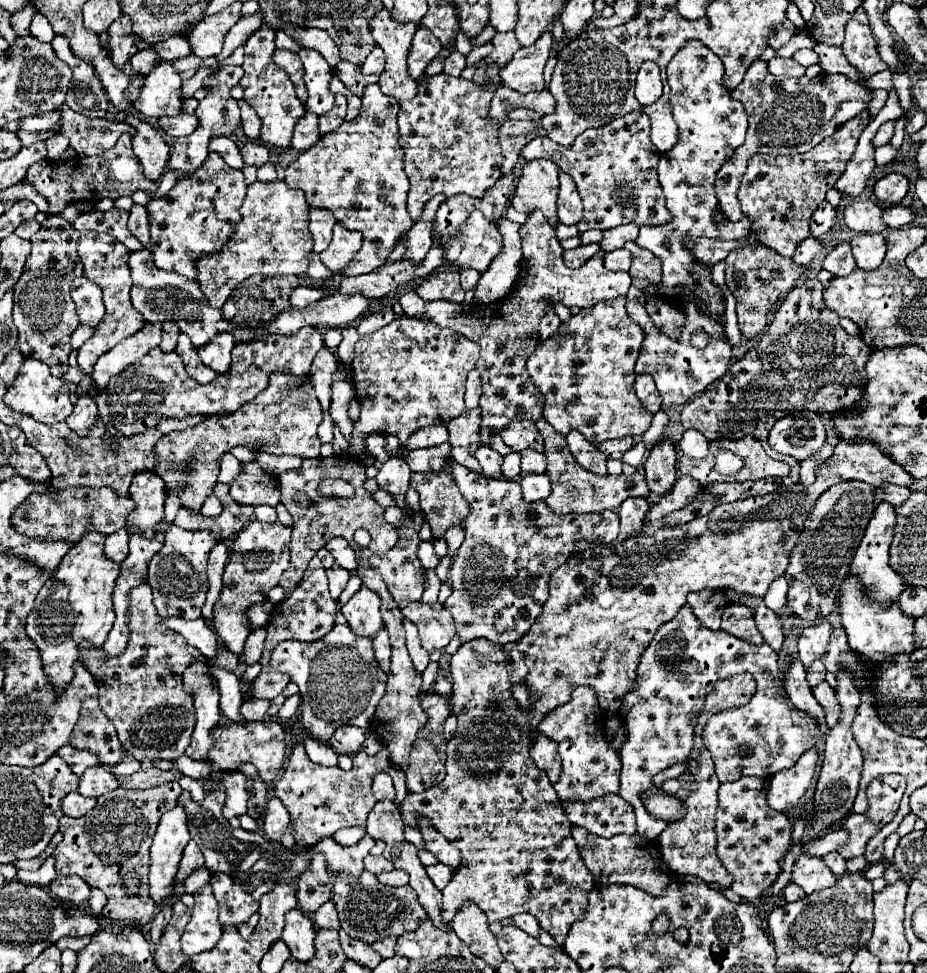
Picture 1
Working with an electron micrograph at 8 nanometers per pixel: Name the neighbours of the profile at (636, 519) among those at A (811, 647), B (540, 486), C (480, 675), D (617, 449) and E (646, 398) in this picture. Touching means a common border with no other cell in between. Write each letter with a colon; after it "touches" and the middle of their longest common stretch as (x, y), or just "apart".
A: apart
B: apart
C: touches (627, 538)
D: apart
E: apart

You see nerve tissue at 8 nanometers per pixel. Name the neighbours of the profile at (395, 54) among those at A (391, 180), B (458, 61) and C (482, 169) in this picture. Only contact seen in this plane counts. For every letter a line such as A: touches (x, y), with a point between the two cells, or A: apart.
A: touches (387, 94)
B: apart
C: touches (416, 93)

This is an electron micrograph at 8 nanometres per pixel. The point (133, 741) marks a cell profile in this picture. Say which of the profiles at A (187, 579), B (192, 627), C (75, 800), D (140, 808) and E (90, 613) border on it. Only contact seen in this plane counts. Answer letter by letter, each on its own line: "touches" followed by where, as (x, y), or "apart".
A: touches (152, 598)
B: touches (182, 636)
C: apart
D: apart
E: touches (90, 642)

